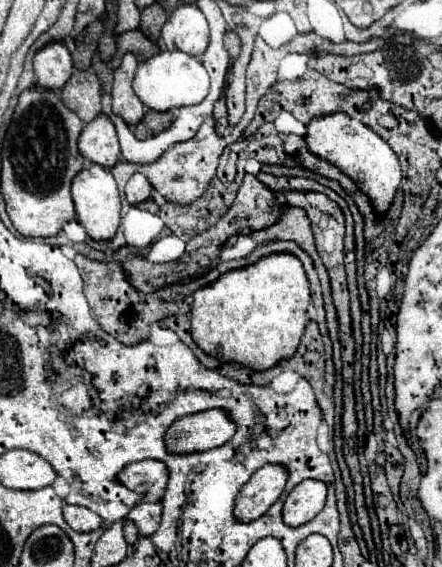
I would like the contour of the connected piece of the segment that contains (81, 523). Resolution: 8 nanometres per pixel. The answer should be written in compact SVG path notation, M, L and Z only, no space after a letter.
M65 505L63 515L65 515L65 521L71 525L71 529L75 531L91 533L103 525L103 519L97 513L79 505Z

